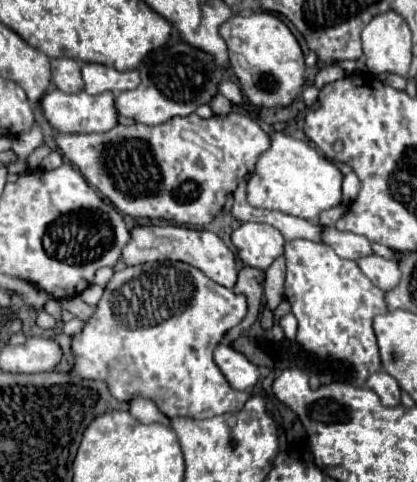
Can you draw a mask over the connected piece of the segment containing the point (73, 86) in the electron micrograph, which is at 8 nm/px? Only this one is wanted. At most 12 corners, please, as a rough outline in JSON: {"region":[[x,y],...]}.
{"region":[[72,58],[50,62],[52,82],[62,92],[84,90],[80,62]]}

